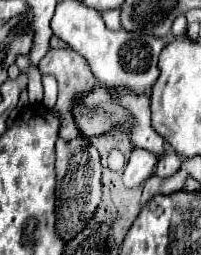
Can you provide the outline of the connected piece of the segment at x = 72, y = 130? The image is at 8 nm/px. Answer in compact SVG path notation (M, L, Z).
M64 48L64 50L48 50L48 54L40 60L38 66L42 74L50 74L58 80L56 110L64 118L58 134L64 140L82 136L72 110L76 100L86 98L96 86L94 74L90 72L90 68L86 68L86 60L82 60L82 56L78 56L78 52L74 52L72 48Z

